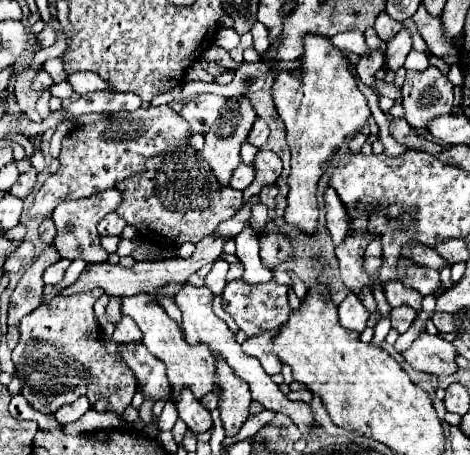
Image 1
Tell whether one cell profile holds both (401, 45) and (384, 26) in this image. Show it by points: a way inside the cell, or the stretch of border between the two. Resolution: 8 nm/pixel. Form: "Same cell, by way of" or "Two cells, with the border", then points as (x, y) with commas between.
Two cells, with the border (387, 42), (389, 42), (394, 36), (396, 36), (396, 34), (398, 34), (398, 32), (400, 32), (402, 28), (405, 28)

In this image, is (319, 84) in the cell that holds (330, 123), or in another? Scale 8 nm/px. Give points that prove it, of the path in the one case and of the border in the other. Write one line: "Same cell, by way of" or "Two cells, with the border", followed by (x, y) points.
Same cell, by way of (324, 98)

